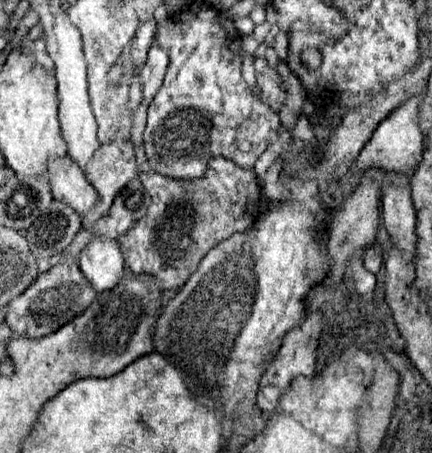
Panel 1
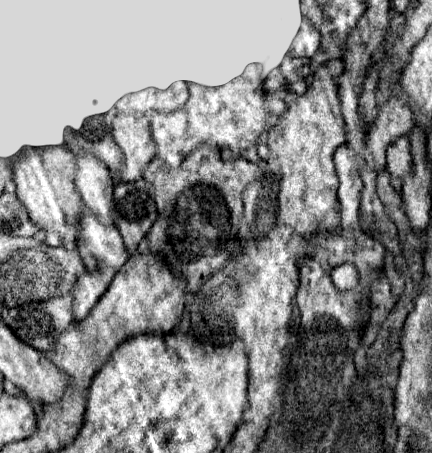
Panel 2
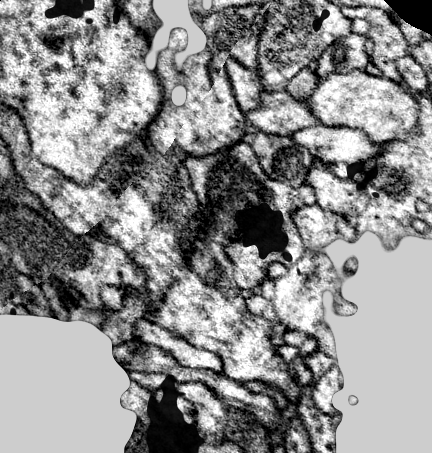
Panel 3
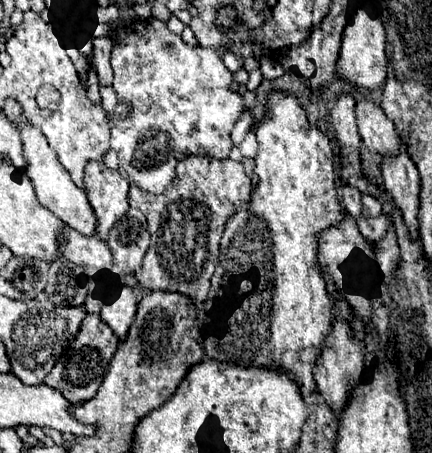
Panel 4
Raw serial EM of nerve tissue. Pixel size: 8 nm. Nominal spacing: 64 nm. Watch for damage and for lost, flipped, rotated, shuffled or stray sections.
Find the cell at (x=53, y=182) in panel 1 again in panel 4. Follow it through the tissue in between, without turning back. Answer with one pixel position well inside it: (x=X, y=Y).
(x=96, y=258)

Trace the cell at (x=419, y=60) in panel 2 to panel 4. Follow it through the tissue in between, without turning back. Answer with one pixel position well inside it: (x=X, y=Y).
(x=363, y=57)

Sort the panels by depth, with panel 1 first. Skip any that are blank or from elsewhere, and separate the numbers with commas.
1, 4, 3, 2

